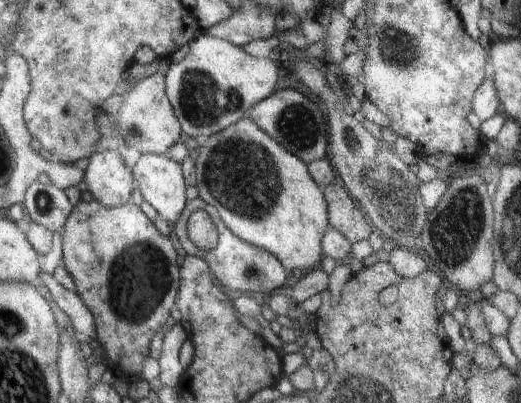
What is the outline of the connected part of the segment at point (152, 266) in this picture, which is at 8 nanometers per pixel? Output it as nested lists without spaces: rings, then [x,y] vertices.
[[[97,199],[81,201],[76,205],[63,235],[65,267],[71,273],[78,294],[95,314],[98,339],[108,355],[108,368],[113,369],[128,384],[141,378],[141,361],[149,355],[151,337],[159,327],[165,328],[165,321],[175,299],[179,299],[179,267],[175,263],[177,253],[171,239],[163,237],[153,223],[143,215],[143,211],[133,202],[109,207]]]

